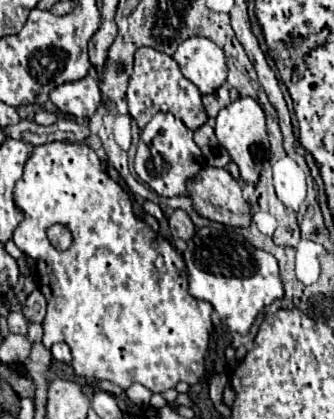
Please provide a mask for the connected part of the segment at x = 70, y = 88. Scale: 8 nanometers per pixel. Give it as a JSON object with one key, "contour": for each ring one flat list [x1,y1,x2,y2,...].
{"contour":[[90,75,78,81,62,83,50,91,50,101,74,117,92,117,102,101,98,81]]}

